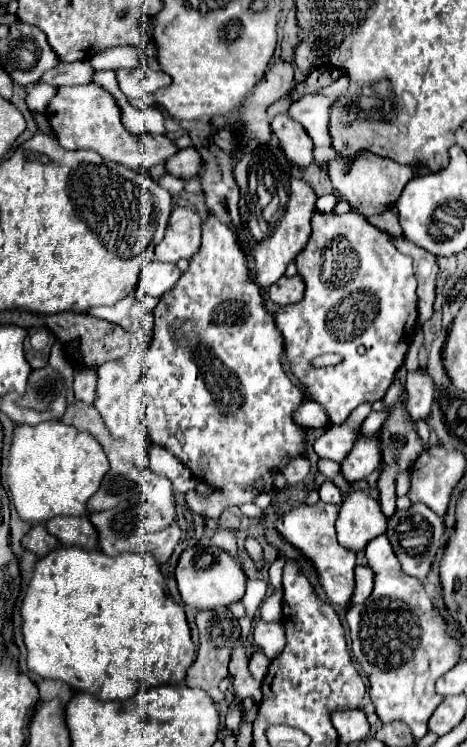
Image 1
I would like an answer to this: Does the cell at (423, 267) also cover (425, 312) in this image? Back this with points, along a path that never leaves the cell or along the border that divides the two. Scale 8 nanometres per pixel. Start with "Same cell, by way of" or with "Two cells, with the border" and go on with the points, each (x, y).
Same cell, by way of (427, 290)

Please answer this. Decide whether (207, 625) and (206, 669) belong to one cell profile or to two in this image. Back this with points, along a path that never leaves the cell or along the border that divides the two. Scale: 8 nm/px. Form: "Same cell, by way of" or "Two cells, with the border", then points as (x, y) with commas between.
Same cell, by way of (205, 647)

